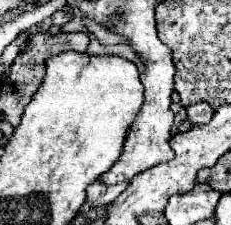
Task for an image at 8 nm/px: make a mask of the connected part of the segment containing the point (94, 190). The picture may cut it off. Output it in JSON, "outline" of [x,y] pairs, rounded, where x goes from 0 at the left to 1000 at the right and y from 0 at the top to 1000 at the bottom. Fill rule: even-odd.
{"outline":[[[398,809],[381,827],[381,898],[398,898],[398,916],[468,916],[476,898],[494,898],[537,844],[554,836],[554,809],[519,809],[519,818],[494,818],[494,827],[459,827],[442,809]]]}

